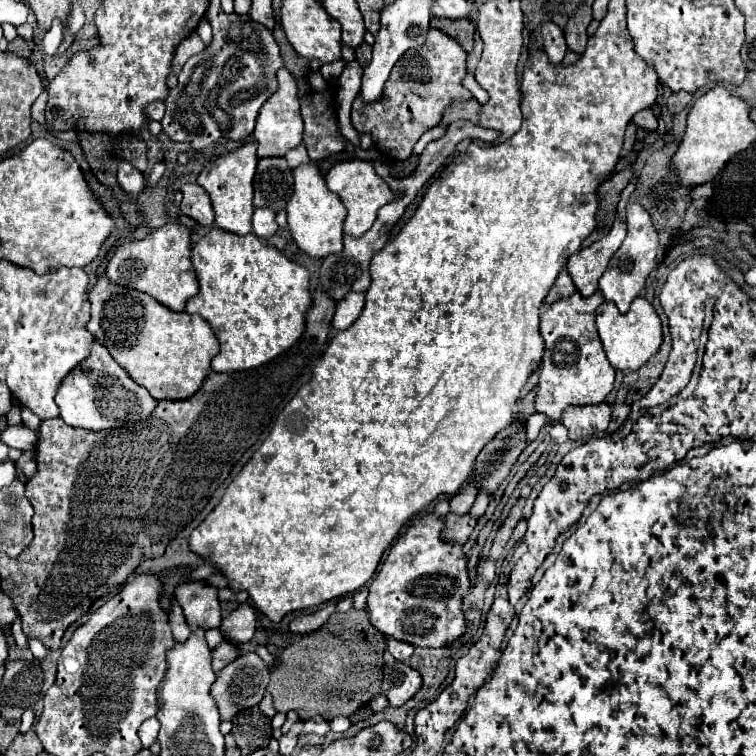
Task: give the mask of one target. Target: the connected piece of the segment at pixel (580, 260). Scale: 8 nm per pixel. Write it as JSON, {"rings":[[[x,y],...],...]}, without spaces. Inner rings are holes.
{"rings":[[[616,217],[612,231],[604,239],[592,243],[588,249],[580,249],[580,253],[570,257],[570,261],[566,263],[566,269],[580,295],[590,297],[592,293],[596,293],[598,279],[606,271],[610,257],[624,241],[624,233],[626,233],[626,223]]]}

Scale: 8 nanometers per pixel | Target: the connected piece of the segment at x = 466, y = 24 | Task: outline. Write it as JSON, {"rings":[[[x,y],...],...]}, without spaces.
{"rings":[[[432,17],[430,25],[444,31],[448,37],[456,39],[466,53],[472,51],[474,45],[474,25],[468,19],[438,19]]]}

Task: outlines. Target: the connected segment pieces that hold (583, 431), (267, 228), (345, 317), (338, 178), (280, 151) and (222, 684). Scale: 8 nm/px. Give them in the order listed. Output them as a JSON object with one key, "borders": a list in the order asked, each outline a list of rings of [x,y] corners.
{"borders":[[[[598,403],[590,407],[572,407],[564,413],[560,423],[568,429],[568,439],[592,437],[606,431],[610,423],[610,405]]],[[[254,209],[254,215],[252,215],[252,233],[258,235],[258,237],[270,237],[274,235],[278,229],[276,221],[274,221],[274,211],[270,209]]],[[[348,293],[344,299],[340,299],[332,319],[334,329],[338,331],[348,329],[362,313],[362,307],[364,307],[364,293]]],[[[352,159],[352,161],[344,161],[334,165],[328,175],[326,175],[326,187],[336,193],[342,201],[342,205],[346,207],[346,219],[344,219],[344,233],[352,235],[352,237],[360,237],[364,235],[372,223],[376,221],[376,213],[382,205],[386,205],[388,201],[394,201],[396,195],[392,193],[392,189],[386,185],[386,181],[382,177],[376,175],[372,163],[362,161],[362,159]]],[[[284,67],[278,73],[278,91],[264,103],[264,107],[258,113],[256,129],[252,133],[252,139],[258,143],[258,157],[284,157],[290,149],[298,147],[302,143],[302,117],[300,117],[300,101],[298,101],[298,87],[292,73]]],[[[254,653],[242,655],[228,663],[212,685],[220,717],[226,721],[236,713],[258,705],[270,683],[270,671]]]]}

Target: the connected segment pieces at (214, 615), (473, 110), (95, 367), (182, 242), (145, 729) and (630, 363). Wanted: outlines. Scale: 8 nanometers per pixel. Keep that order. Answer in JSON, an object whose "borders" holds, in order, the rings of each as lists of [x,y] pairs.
{"borders":[[[[196,581],[196,583],[182,583],[176,585],[174,597],[180,603],[186,623],[190,625],[190,631],[198,629],[218,629],[222,623],[220,615],[220,603],[216,597],[218,589]]],[[[466,99],[466,101],[454,101],[452,105],[448,105],[444,109],[444,115],[442,115],[442,121],[440,125],[450,125],[452,121],[458,121],[458,119],[468,119],[468,121],[474,121],[478,123],[478,113],[481,105],[476,103],[474,99]]],[[[94,341],[90,355],[68,373],[58,391],[56,391],[56,405],[60,407],[60,417],[72,425],[90,431],[102,431],[112,427],[124,427],[128,423],[136,423],[142,417],[148,417],[156,407],[156,399],[136,385],[130,375],[112,359],[108,349]]],[[[168,223],[160,229],[154,229],[140,241],[122,243],[108,263],[108,279],[126,287],[142,289],[172,311],[184,311],[186,301],[200,289],[190,249],[192,239],[188,227],[180,223]]],[[[150,717],[140,725],[140,741],[144,747],[150,747],[158,737],[158,719]]],[[[636,297],[628,309],[628,313],[620,313],[616,309],[614,303],[604,301],[598,307],[598,315],[596,315],[596,325],[598,325],[598,333],[604,345],[604,353],[610,361],[610,365],[614,369],[622,369],[622,371],[636,371],[640,369],[662,345],[662,323],[660,317],[656,315],[654,307],[650,301],[646,301],[644,297]]]]}

